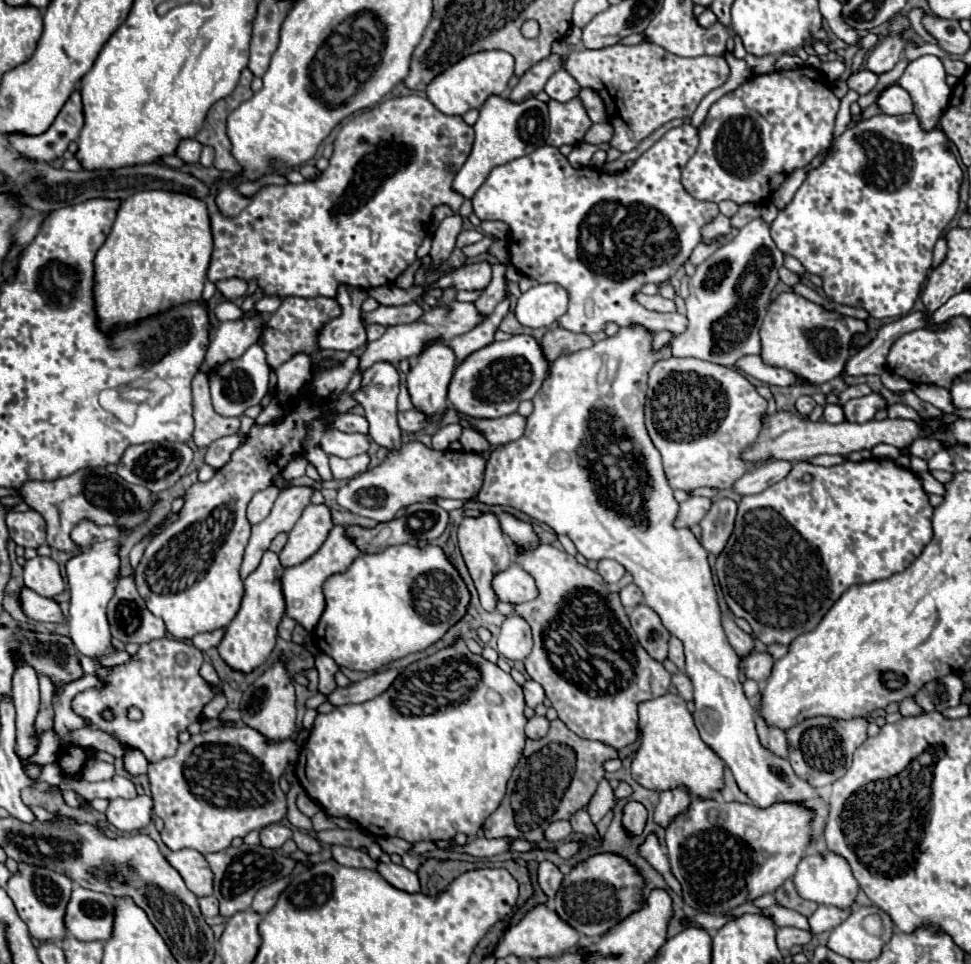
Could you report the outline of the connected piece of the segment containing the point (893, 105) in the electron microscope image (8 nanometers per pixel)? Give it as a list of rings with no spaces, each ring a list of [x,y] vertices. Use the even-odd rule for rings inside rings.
[[[892,84],[886,90],[882,90],[878,94],[876,104],[878,104],[880,112],[890,114],[890,116],[910,114],[912,112],[912,98],[910,98],[910,94],[902,86],[898,86],[898,84]]]

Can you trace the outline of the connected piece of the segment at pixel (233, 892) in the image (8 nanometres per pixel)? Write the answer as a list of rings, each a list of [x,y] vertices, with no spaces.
[[[242,844],[240,848],[228,846],[220,852],[204,854],[204,858],[214,872],[214,896],[220,902],[220,916],[224,916],[224,918],[230,918],[236,912],[248,910],[254,894],[260,888],[264,888],[280,878],[290,876],[296,866],[296,860],[292,860],[276,850],[270,850],[264,846],[250,846],[250,844]]]

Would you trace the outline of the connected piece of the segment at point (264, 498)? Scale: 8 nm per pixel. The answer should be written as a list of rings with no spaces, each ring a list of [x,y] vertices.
[[[270,486],[270,488],[266,488],[266,490],[256,492],[254,498],[252,498],[250,504],[248,504],[248,514],[246,514],[246,516],[248,516],[248,522],[250,522],[250,524],[262,522],[262,520],[270,514],[270,510],[272,510],[274,500],[276,500],[278,494],[280,494],[280,490],[278,490],[276,486]]]

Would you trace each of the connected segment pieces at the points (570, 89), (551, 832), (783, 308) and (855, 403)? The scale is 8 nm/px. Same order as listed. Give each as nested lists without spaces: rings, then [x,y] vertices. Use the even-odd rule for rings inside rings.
[[[562,68],[562,70],[558,70],[558,72],[546,82],[544,90],[546,90],[546,94],[548,94],[550,98],[554,98],[554,100],[558,100],[558,102],[568,102],[568,100],[572,100],[572,98],[578,96],[580,86],[578,86],[578,82]]]
[[[558,820],[558,822],[552,822],[552,824],[548,826],[548,830],[544,832],[544,838],[546,838],[548,842],[562,842],[562,840],[566,840],[570,834],[572,834],[570,822]]]
[[[782,292],[768,306],[768,314],[760,326],[760,344],[766,364],[790,370],[804,384],[824,384],[844,370],[850,358],[850,342],[856,334],[866,334],[864,320],[848,318],[838,312],[824,310],[822,306],[802,298],[794,292]]]
[[[872,392],[868,396],[848,400],[844,404],[844,412],[846,412],[848,422],[868,422],[868,420],[874,418],[874,414],[878,410],[884,410],[886,406],[888,406],[886,398],[882,394],[878,394],[878,392]]]

